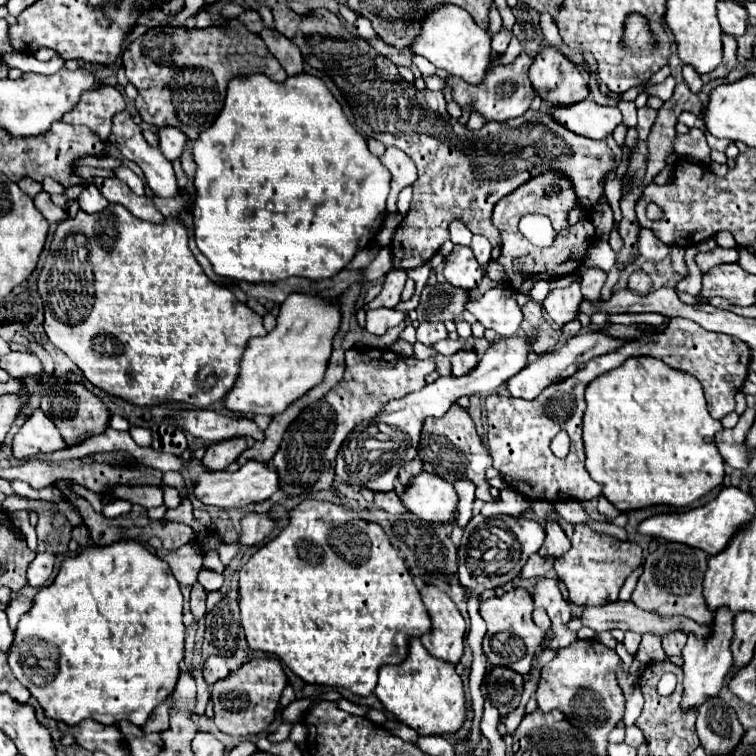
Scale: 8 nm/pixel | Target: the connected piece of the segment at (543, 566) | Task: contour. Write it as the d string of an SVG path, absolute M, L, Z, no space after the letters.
M531 555L529 561L527 561L527 565L521 571L521 577L537 579L541 575L547 575L551 569L553 569L553 559L541 557L541 555Z

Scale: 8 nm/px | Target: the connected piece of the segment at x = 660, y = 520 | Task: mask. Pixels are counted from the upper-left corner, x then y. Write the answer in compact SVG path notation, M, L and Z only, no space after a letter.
M721 487L713 501L681 513L659 513L659 515L647 517L645 521L639 523L637 531L639 535L685 543L689 547L703 549L709 555L717 555L721 549L725 549L729 539L735 535L737 527L745 525L753 517L753 511L755 511L755 503L749 493L741 491L739 487Z

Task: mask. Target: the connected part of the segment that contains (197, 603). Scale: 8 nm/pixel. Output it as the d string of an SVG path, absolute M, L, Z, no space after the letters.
M197 581L191 589L191 611L197 619L201 619L205 615L205 601L207 601L207 591L203 589L203 585Z

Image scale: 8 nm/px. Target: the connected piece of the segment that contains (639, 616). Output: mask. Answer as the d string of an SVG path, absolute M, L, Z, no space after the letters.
M611 601L603 603L599 607L585 607L583 615L571 617L567 623L567 629L577 631L579 627L591 627L595 633L599 631L609 631L609 629L631 629L635 633L653 633L663 637L669 631L691 631L697 633L697 623L691 619L681 619L681 617L661 617L655 613L647 613L639 609L631 601Z

